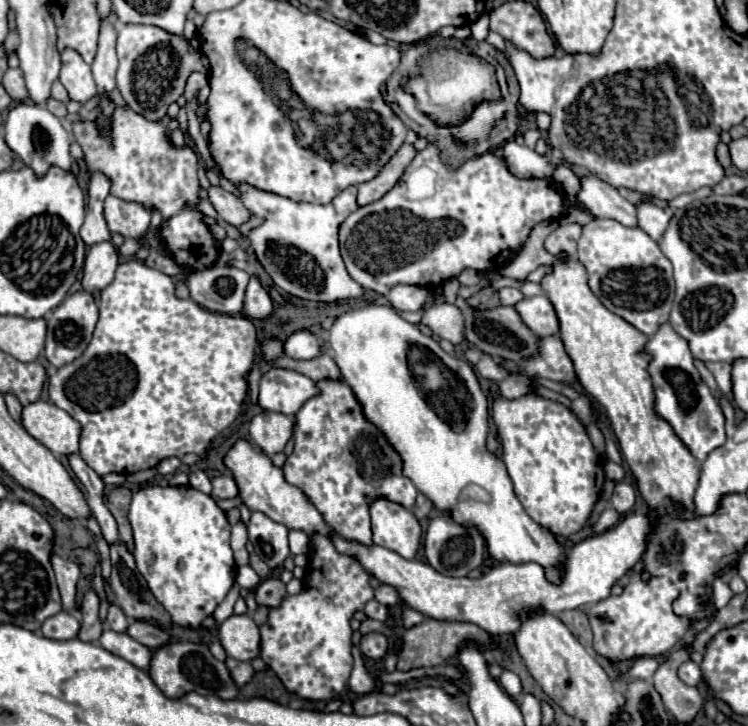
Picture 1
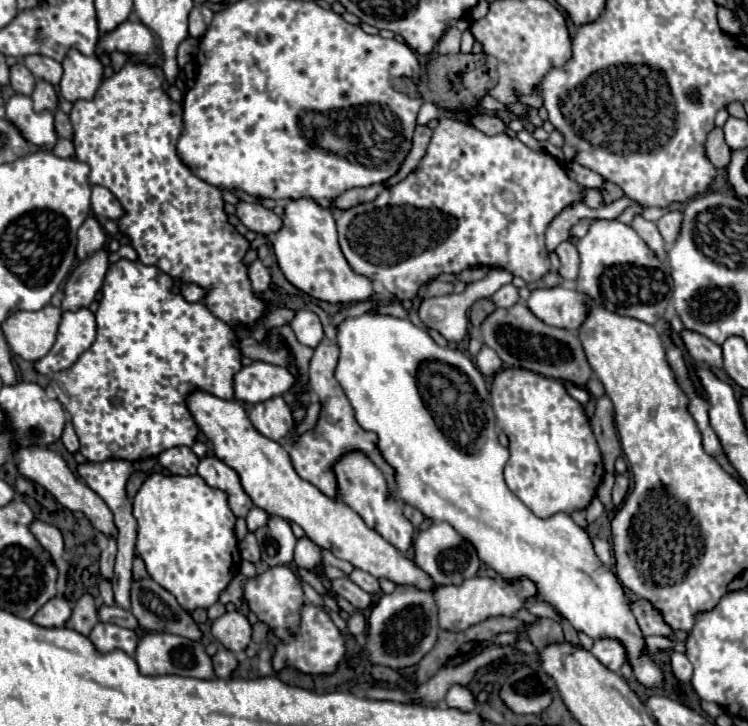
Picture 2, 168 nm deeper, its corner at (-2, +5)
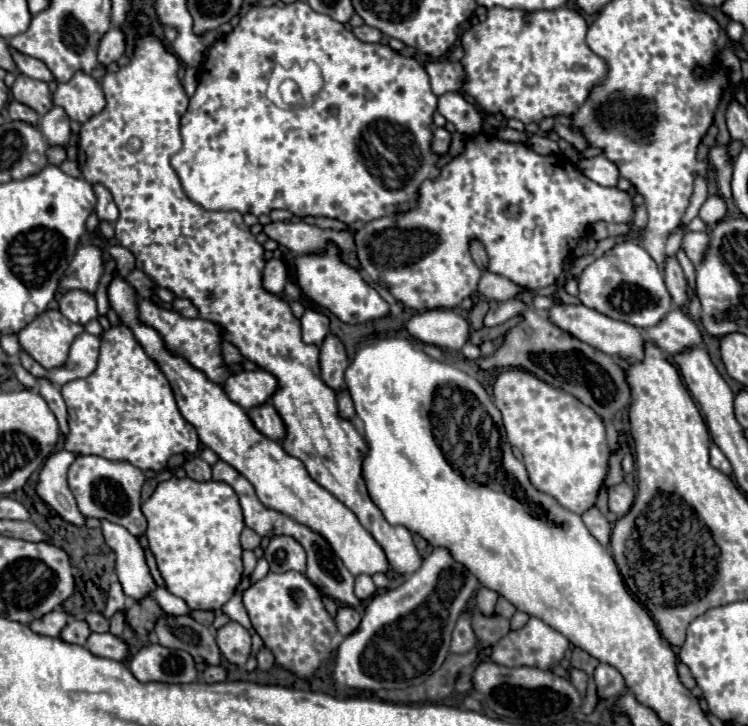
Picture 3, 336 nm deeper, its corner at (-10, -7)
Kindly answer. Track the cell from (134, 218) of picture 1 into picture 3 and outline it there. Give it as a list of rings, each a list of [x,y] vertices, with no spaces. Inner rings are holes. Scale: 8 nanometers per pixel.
[[[96,184],[96,198],[98,198],[98,204],[96,204],[96,214],[100,220],[106,220],[106,222],[116,222],[118,220],[118,208],[112,200],[112,194],[102,186],[102,184]]]

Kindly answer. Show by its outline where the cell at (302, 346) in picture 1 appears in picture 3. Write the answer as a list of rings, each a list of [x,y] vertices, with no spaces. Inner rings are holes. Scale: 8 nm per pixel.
[[[306,310],[300,324],[302,324],[302,338],[306,344],[320,346],[330,332],[328,330],[328,318],[316,310]]]

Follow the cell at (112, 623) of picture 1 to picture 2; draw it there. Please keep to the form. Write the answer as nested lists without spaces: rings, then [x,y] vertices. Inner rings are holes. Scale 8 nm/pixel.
[[[108,458],[104,462],[78,464],[76,472],[108,504],[108,508],[114,514],[114,522],[118,526],[118,554],[116,554],[116,568],[114,568],[114,578],[112,578],[114,598],[116,598],[118,606],[130,608],[128,596],[130,596],[130,586],[132,586],[132,560],[134,560],[134,548],[136,548],[136,518],[132,514],[132,502],[126,496],[126,482],[128,482],[130,474],[134,472],[134,466],[128,460]]]

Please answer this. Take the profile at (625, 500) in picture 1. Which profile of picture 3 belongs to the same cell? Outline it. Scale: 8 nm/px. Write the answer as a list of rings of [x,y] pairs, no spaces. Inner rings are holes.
[[[626,482],[608,488],[608,506],[610,512],[614,512],[618,518],[622,518],[632,508],[632,502],[634,502],[634,490]]]

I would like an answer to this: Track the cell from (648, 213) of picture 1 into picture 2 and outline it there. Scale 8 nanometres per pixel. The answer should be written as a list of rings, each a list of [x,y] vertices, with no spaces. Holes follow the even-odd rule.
[[[668,212],[656,222],[656,226],[658,226],[658,230],[668,246],[672,246],[676,242],[676,236],[680,234],[680,224],[682,224],[680,212]]]

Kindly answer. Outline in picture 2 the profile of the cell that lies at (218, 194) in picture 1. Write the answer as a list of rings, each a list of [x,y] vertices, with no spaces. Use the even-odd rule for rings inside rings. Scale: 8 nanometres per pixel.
[[[240,202],[236,206],[236,216],[242,220],[244,226],[248,226],[258,234],[276,234],[282,228],[282,216],[274,214],[272,210],[260,204]]]

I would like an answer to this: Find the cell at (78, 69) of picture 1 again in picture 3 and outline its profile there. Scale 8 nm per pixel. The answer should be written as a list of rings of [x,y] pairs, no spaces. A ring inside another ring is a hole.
[[[78,70],[70,82],[60,82],[54,92],[54,104],[62,106],[72,120],[84,122],[106,106],[102,86],[96,78]]]

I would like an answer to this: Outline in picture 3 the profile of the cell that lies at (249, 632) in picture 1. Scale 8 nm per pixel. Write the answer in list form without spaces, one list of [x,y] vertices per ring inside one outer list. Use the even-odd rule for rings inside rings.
[[[228,622],[226,626],[222,626],[216,634],[220,652],[224,654],[224,658],[236,666],[244,666],[248,656],[250,656],[250,634],[244,626],[240,626],[238,622]]]

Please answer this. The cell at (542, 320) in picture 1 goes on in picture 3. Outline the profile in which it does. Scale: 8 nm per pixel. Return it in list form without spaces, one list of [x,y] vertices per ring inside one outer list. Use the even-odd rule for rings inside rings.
[[[554,304],[548,310],[548,320],[558,326],[560,330],[568,332],[570,336],[594,346],[600,352],[606,352],[614,358],[628,358],[632,362],[642,360],[644,354],[644,338],[638,332],[638,328],[632,328],[632,324],[624,324],[620,320],[612,320],[584,304]]]

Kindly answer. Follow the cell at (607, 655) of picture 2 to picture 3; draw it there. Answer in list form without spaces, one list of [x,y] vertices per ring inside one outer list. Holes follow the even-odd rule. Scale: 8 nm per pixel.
[[[600,664],[594,672],[594,680],[596,680],[598,696],[602,700],[614,700],[626,686],[622,674],[610,664]]]

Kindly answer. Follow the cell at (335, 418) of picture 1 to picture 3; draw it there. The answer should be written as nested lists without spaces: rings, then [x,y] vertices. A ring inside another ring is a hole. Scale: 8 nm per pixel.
[[[328,334],[328,338],[320,346],[320,376],[324,384],[330,386],[334,392],[346,390],[344,384],[346,366],[348,366],[348,358],[342,342],[334,334]]]

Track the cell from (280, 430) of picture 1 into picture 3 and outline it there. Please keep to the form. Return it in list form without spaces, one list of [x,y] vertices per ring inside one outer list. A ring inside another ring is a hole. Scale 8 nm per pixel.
[[[268,402],[268,404],[260,406],[260,408],[248,410],[248,416],[250,416],[250,420],[254,422],[254,426],[256,426],[264,436],[268,436],[270,440],[276,440],[276,442],[282,442],[282,440],[284,440],[284,436],[286,436],[286,426],[284,426],[284,422],[282,422],[282,418],[280,418],[280,414],[276,412],[276,408],[274,408],[272,402]]]

